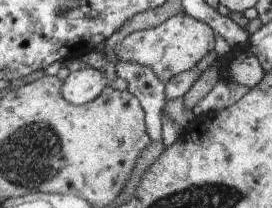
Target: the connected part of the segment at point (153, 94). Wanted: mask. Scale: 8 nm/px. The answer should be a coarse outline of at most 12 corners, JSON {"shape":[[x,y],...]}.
{"shape":[[115,62],[117,76],[147,111],[152,140],[162,142],[165,83],[149,66]]}

